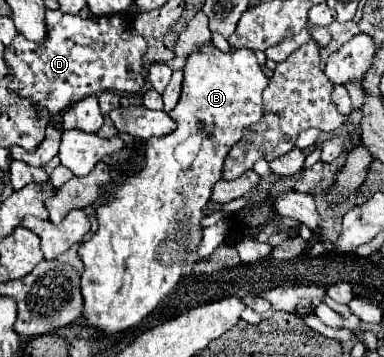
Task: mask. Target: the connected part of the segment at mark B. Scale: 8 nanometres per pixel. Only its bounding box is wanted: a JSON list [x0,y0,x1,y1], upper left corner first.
[77,45,269,335]

